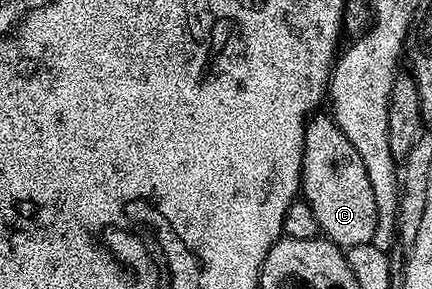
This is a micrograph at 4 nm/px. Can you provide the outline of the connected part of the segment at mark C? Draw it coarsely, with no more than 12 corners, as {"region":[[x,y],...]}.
{"region":[[324,112],[304,127],[302,201],[320,234],[372,241],[374,188]]}

